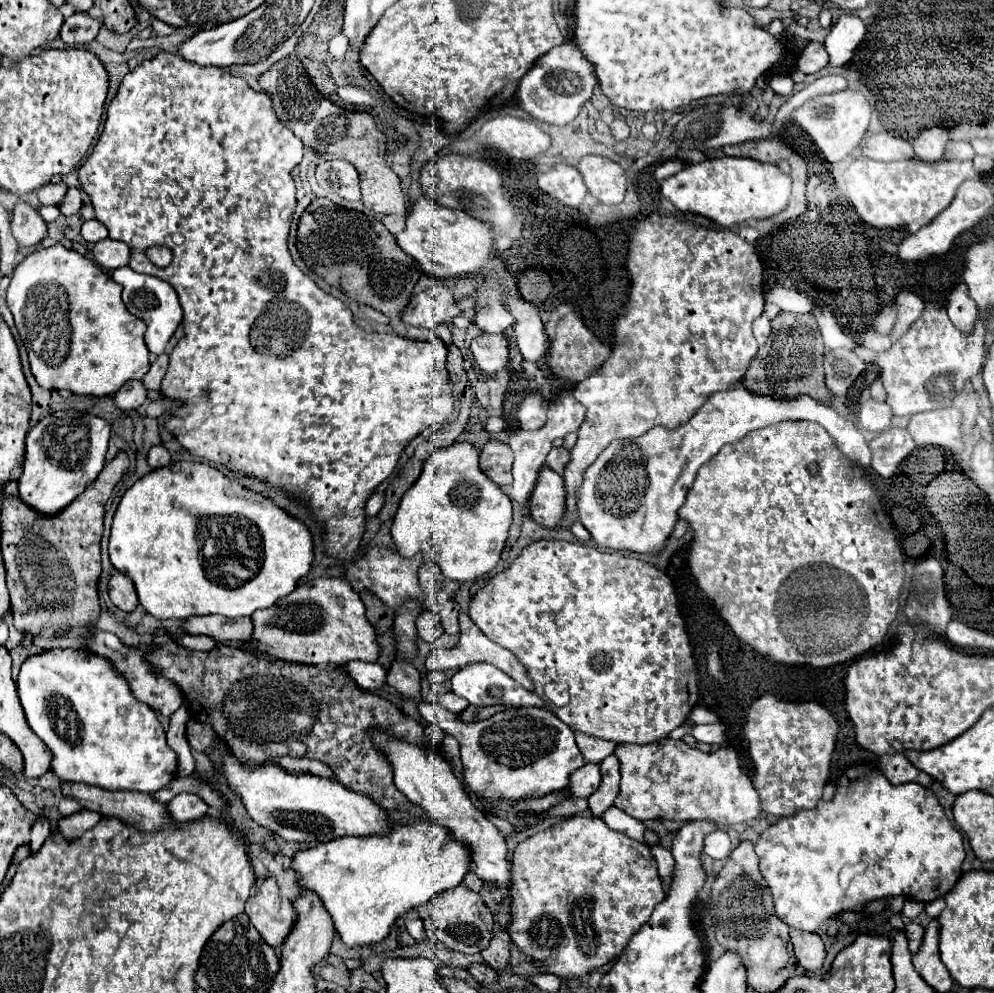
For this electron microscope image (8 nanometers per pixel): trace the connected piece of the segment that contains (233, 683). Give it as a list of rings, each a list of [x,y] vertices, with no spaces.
[[[160,631],[154,641],[156,651],[148,653],[146,659],[182,689],[188,709],[192,711],[190,715],[214,727],[242,763],[264,763],[282,755],[318,759],[334,771],[344,787],[368,795],[384,809],[408,811],[410,801],[400,791],[394,795],[392,767],[368,739],[366,729],[370,725],[382,725],[396,733],[396,737],[426,745],[424,729],[388,699],[360,691],[340,667],[328,671],[316,665],[268,661],[234,647],[208,653],[186,651],[164,631]]]

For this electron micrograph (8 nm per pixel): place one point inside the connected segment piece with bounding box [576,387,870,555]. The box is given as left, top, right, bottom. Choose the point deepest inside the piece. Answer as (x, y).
(629, 499)

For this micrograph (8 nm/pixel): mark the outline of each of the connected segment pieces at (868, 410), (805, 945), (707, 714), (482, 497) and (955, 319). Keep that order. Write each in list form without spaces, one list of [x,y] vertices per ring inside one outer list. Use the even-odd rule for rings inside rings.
[[[868,399],[860,405],[860,425],[870,431],[870,433],[880,433],[886,431],[890,427],[892,421],[892,411],[888,409],[888,405],[884,401],[874,401]]]
[[[792,929],[790,939],[792,939],[792,947],[794,947],[794,955],[796,955],[798,963],[806,971],[818,971],[824,963],[824,957],[826,957],[824,943],[822,943],[820,935],[810,933],[810,931]]]
[[[696,705],[696,707],[690,711],[688,719],[690,719],[692,723],[714,723],[714,721],[718,721],[718,717],[716,717],[712,711],[708,711],[706,707],[702,707],[702,705]]]
[[[456,441],[446,449],[438,449],[426,461],[420,479],[414,487],[402,497],[398,513],[392,523],[392,539],[396,549],[404,557],[414,557],[418,551],[424,551],[424,559],[436,561],[444,577],[454,581],[470,581],[486,575],[500,561],[504,541],[508,537],[508,527],[512,523],[512,501],[508,495],[490,481],[478,467],[478,451],[468,441]]]
[[[960,283],[948,298],[947,313],[950,321],[962,333],[972,333],[976,321],[976,303],[968,297],[966,283]]]

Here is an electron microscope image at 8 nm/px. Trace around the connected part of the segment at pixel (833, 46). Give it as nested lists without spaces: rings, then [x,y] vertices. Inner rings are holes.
[[[852,13],[840,15],[838,23],[830,29],[826,43],[824,43],[826,51],[830,55],[830,65],[838,67],[838,65],[848,63],[854,55],[854,49],[864,39],[864,33],[866,33],[866,27],[864,27],[862,19],[858,19]]]

